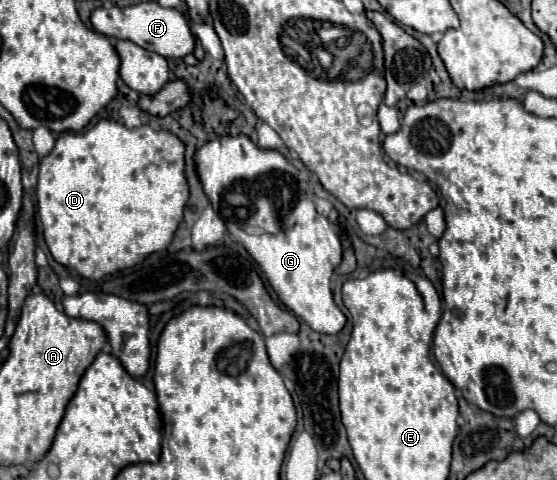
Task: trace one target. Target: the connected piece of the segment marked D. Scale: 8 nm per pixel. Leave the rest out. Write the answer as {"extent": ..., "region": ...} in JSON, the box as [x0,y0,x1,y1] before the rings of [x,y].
{"extent":[36,120,190,280],"region":[[[100,120],[84,132],[62,132],[58,136],[52,152],[48,156],[44,156],[38,164],[36,200],[38,200],[38,216],[44,226],[44,240],[48,244],[48,250],[56,262],[64,264],[70,270],[76,270],[82,278],[90,278],[90,280],[100,280],[106,274],[114,274],[124,268],[132,268],[132,266],[140,264],[148,254],[164,250],[172,242],[172,236],[182,220],[182,212],[188,202],[188,196],[190,196],[190,192],[188,192],[186,174],[184,174],[184,144],[182,144],[182,140],[178,136],[174,136],[172,132],[154,130],[152,126],[126,128],[124,124],[118,124],[114,120]]]}

